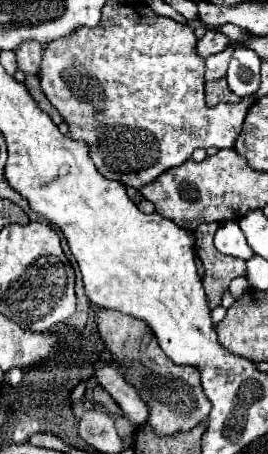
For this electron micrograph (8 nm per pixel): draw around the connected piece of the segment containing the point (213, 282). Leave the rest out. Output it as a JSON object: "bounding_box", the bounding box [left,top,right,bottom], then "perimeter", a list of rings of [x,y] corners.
{"bounding_box":[194,222,246,308],"perimeter":[[[208,222],[198,226],[194,232],[196,238],[196,254],[204,264],[206,274],[202,276],[202,284],[206,290],[206,296],[210,300],[210,308],[220,306],[222,290],[228,288],[228,284],[236,276],[246,276],[246,262],[242,258],[224,256],[214,248],[214,234],[218,230],[218,222]]]}

